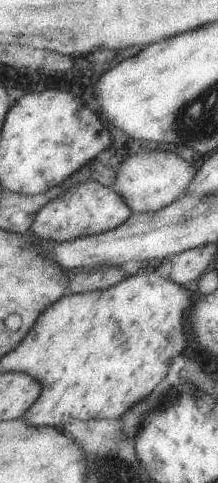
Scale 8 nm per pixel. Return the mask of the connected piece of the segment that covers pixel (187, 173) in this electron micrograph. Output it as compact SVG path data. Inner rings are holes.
M138 151L120 166L118 193L135 212L157 212L186 194L197 172L198 164L190 165L174 152Z

